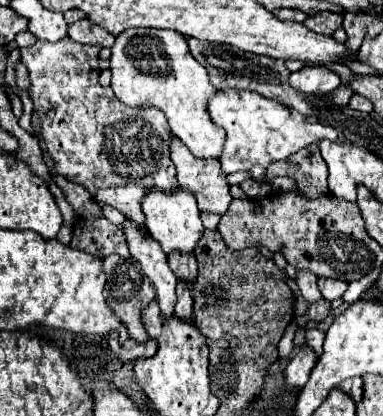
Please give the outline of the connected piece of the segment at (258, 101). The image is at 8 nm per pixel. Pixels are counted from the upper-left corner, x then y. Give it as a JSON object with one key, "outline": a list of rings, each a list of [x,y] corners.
{"outline":[[[219,90],[207,102],[207,112],[211,120],[221,126],[227,136],[223,144],[223,154],[219,158],[223,173],[229,175],[237,171],[248,171],[251,166],[263,166],[277,160],[285,160],[303,146],[317,144],[323,138],[343,142],[343,134],[335,127],[316,122],[309,124],[303,114],[295,112],[289,106],[283,106],[275,100],[269,100],[253,90]]]}

